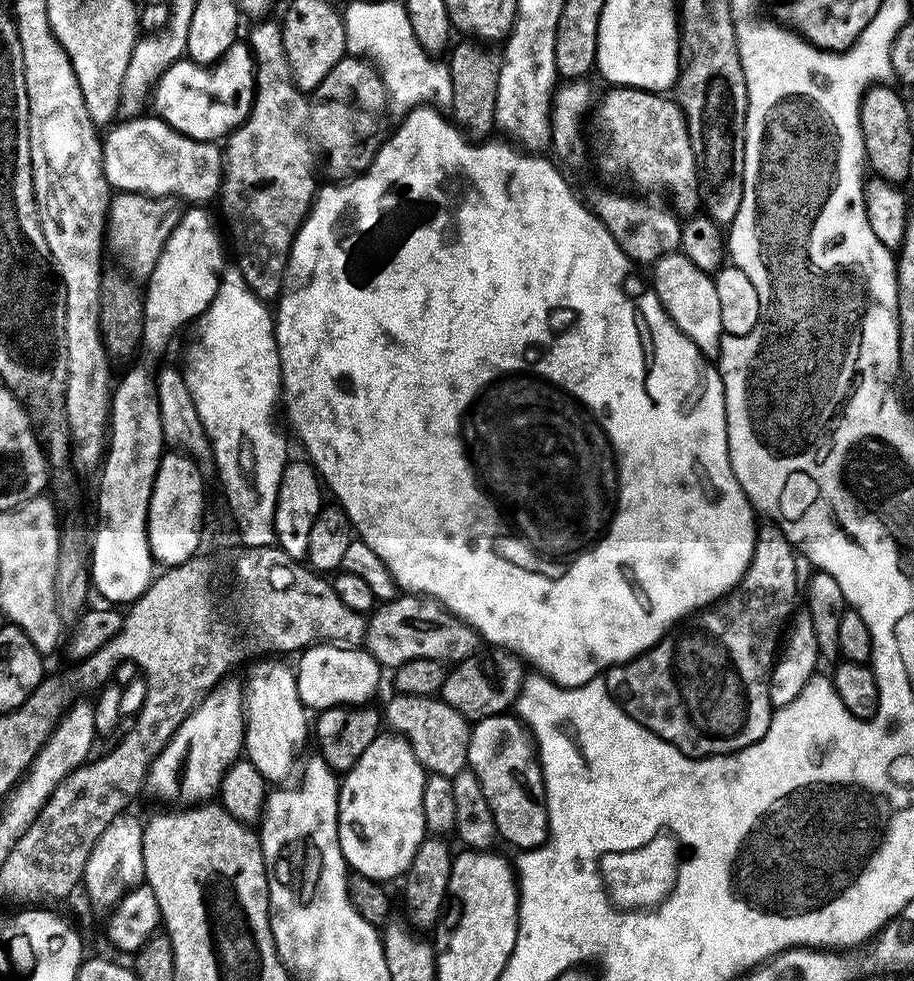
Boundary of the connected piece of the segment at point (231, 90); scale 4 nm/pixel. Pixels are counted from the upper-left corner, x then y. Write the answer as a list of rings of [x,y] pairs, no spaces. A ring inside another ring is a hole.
[[[244,42],[233,44],[220,60],[207,66],[196,64],[189,58],[176,60],[164,71],[162,78],[156,80],[150,93],[150,108],[155,115],[183,136],[209,142],[223,141],[239,124],[243,124],[255,101],[256,60],[252,56],[251,48]]]

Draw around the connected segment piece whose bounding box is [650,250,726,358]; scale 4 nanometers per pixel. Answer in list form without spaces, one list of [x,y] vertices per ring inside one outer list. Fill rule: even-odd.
[[[679,250],[658,257],[656,263],[651,265],[650,272],[650,287],[656,291],[656,297],[662,302],[674,326],[678,326],[678,330],[682,330],[682,334],[686,334],[686,338],[698,346],[703,356],[719,357],[720,339],[726,333],[722,326],[715,279],[709,273],[698,270],[698,266],[694,266],[694,262],[690,262],[690,258],[686,258]]]

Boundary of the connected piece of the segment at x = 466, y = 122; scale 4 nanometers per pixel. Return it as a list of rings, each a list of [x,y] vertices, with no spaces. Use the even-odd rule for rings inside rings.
[[[472,38],[461,39],[456,49],[451,49],[452,57],[446,60],[453,82],[453,102],[450,116],[469,137],[484,138],[488,131],[496,128],[496,103],[498,102],[498,74],[500,73],[500,56],[492,53],[491,47]]]

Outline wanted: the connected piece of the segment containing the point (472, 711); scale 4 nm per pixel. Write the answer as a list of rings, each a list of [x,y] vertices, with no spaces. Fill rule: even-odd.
[[[493,647],[488,651],[492,652],[480,650],[476,655],[459,661],[449,671],[446,682],[438,693],[441,700],[454,706],[454,710],[458,710],[458,714],[465,716],[469,722],[507,713],[520,697],[524,685],[525,661],[515,652],[507,652],[505,648]]]

